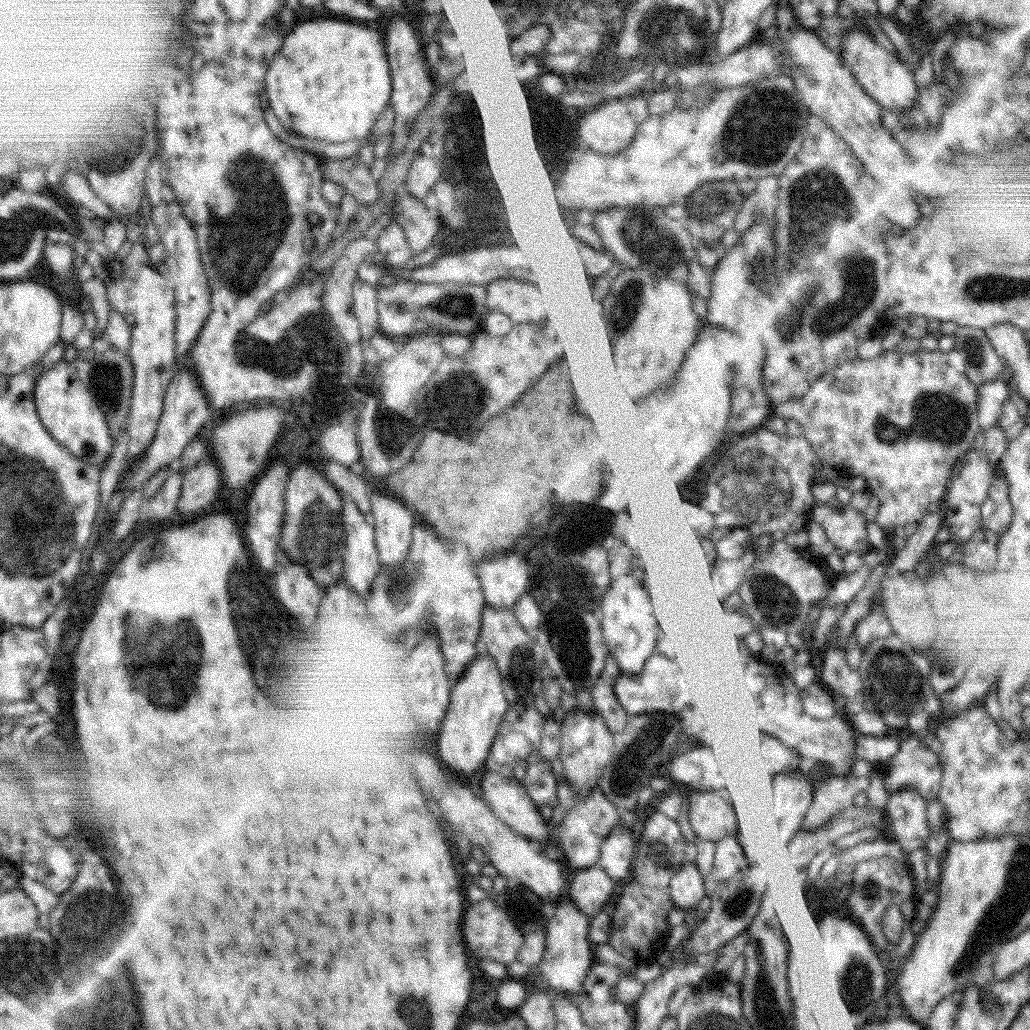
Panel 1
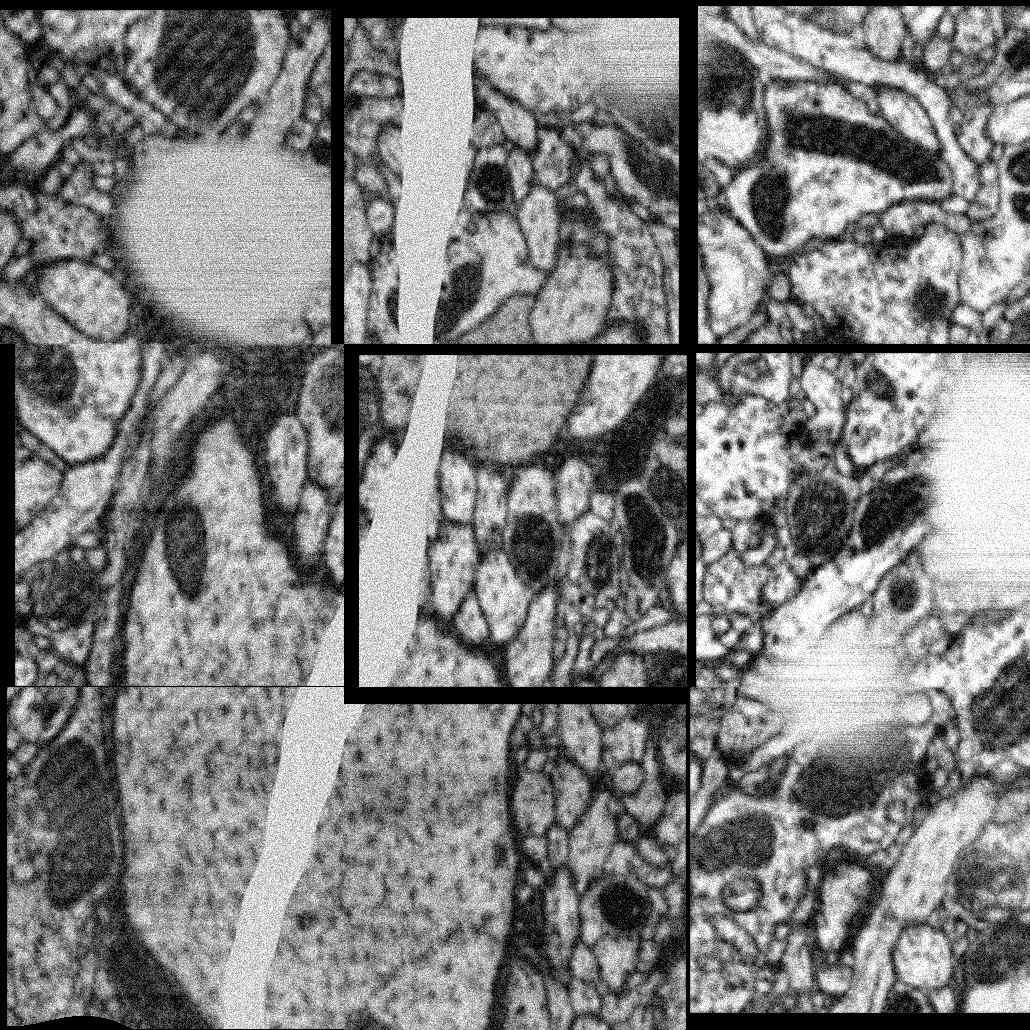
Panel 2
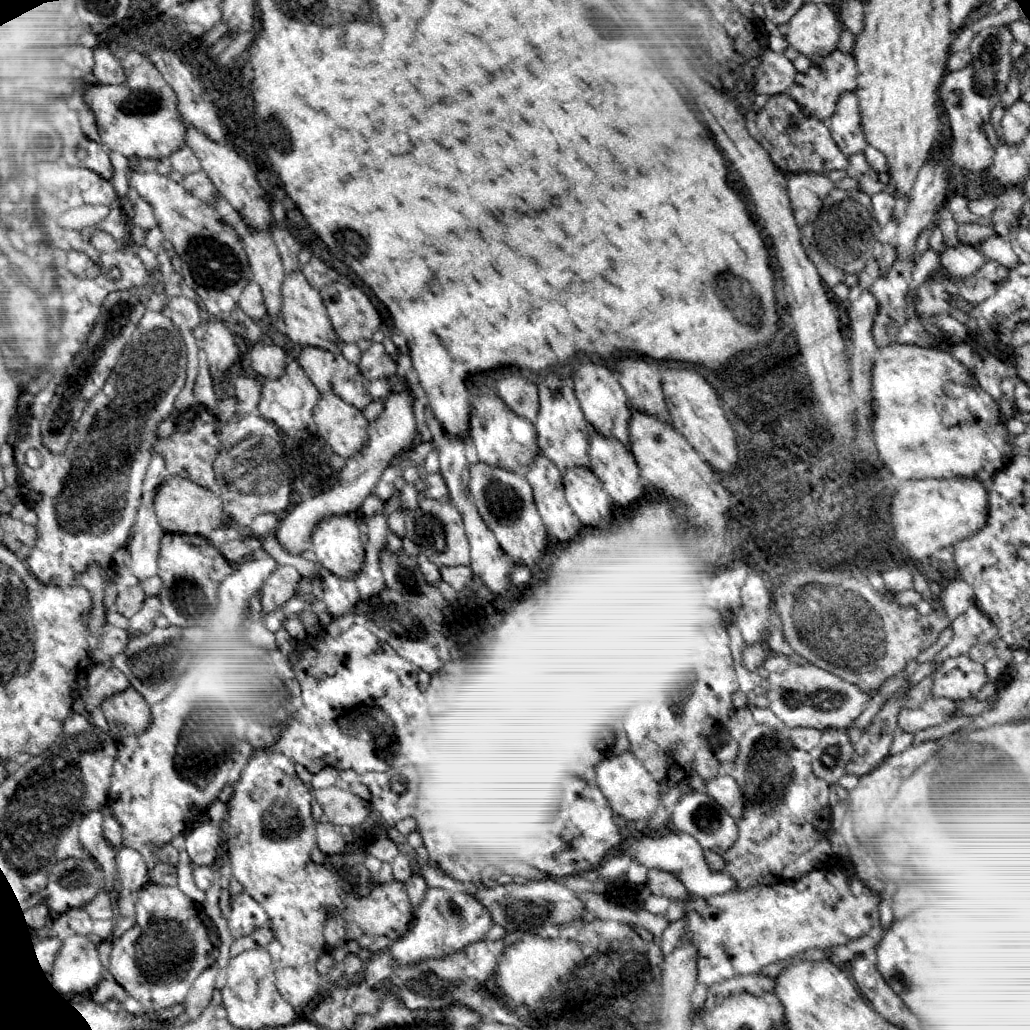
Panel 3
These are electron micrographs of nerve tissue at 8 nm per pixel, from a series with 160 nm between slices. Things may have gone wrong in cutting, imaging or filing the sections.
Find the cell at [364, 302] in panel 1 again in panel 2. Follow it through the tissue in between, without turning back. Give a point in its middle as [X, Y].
[361, 241]

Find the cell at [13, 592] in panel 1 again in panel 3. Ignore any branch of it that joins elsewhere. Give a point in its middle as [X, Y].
[931, 416]

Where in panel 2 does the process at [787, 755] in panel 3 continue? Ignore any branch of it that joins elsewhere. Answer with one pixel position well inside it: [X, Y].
[360, 119]

